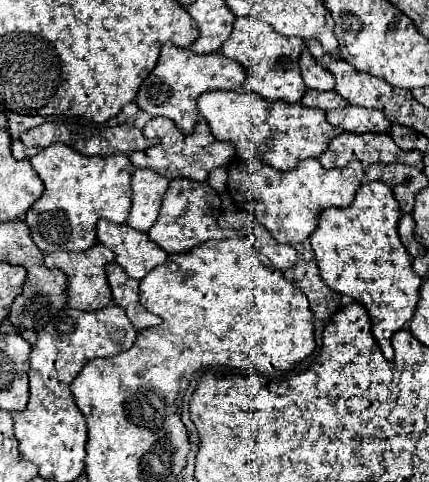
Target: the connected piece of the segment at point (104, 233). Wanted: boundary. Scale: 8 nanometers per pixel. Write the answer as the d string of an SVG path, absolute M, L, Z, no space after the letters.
M98 220L98 242L114 252L114 262L134 280L142 280L152 268L168 258L168 254L156 246L146 232L138 232L128 224Z

